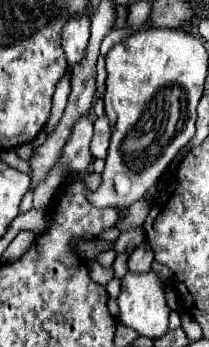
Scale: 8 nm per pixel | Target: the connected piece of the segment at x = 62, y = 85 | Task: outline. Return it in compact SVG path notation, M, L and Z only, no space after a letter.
M67 69L63 78L61 78L57 84L55 93L53 95L51 116L44 128L46 135L50 134L54 130L56 124L63 116L64 108L66 107L68 97L71 92L70 80L71 71Z

